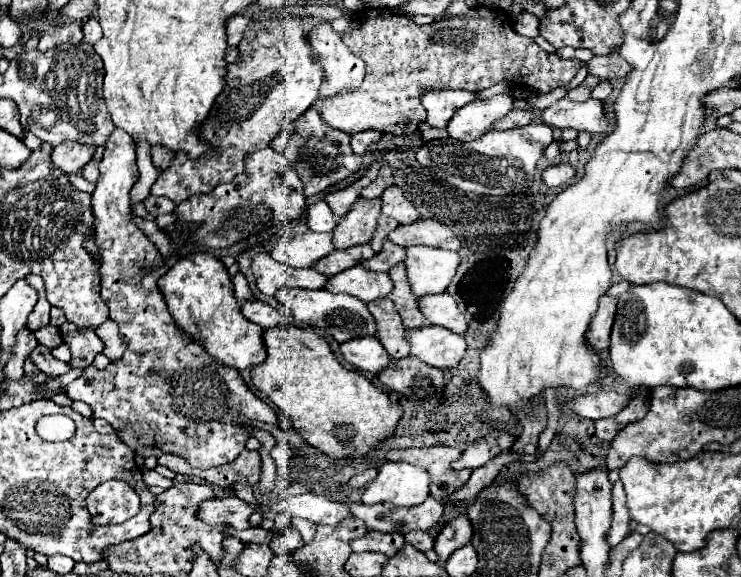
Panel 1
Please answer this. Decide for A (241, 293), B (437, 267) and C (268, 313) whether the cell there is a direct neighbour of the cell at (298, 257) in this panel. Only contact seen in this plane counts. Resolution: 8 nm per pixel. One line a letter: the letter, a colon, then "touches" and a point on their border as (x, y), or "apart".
A: apart
B: apart
C: apart

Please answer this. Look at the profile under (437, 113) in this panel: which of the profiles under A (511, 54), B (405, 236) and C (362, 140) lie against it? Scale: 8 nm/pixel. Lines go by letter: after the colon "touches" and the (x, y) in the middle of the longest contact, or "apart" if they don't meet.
A: touches (441, 89)
B: apart
C: apart

